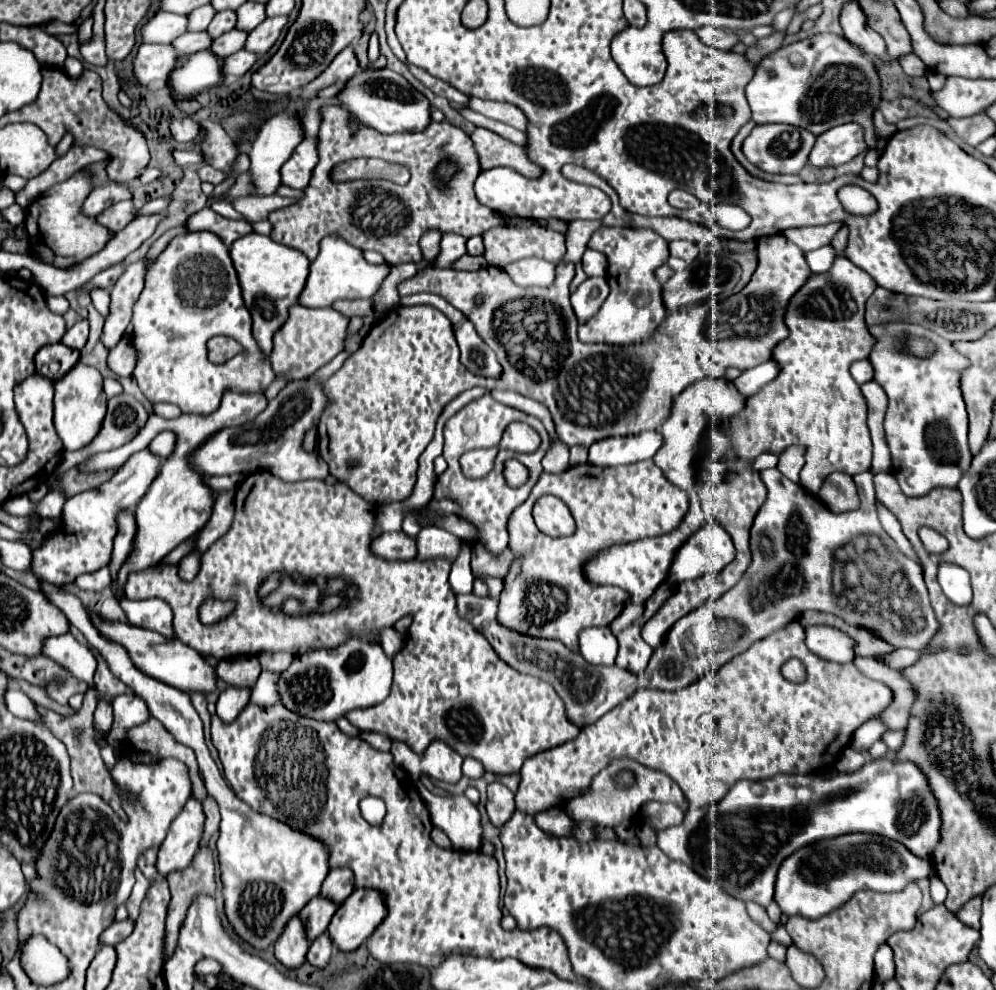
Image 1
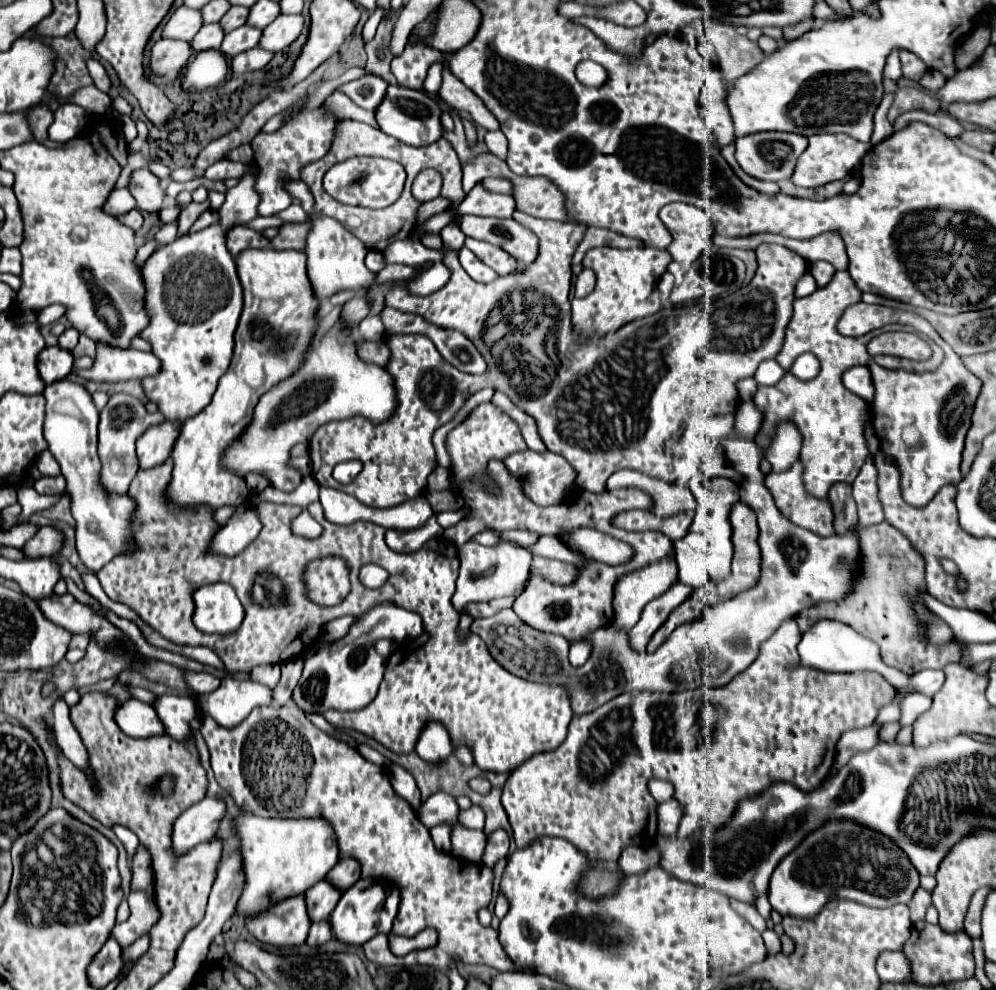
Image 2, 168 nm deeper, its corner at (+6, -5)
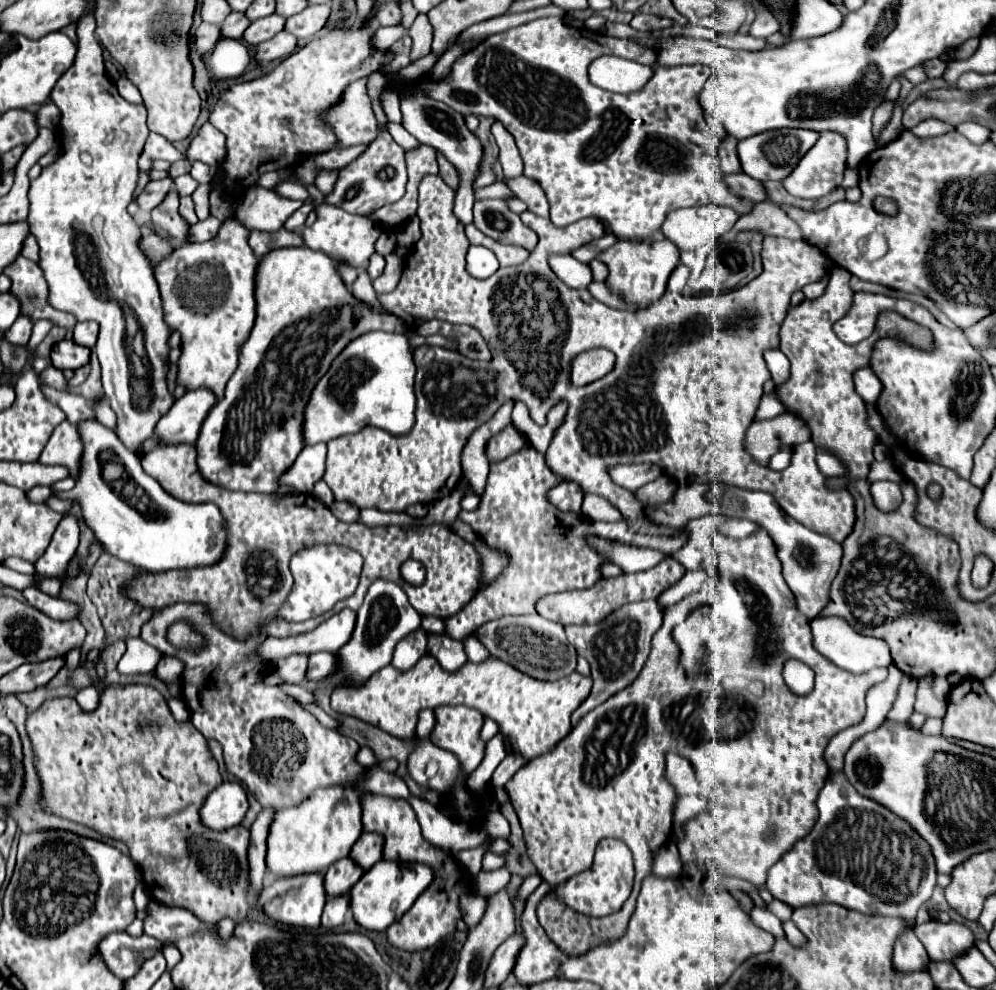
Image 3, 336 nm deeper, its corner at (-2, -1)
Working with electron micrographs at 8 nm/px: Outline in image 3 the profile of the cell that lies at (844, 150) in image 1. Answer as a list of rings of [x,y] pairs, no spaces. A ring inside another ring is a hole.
[[[821,133],[819,141],[815,143],[813,151],[809,151],[809,155],[805,155],[805,159],[801,159],[801,163],[793,169],[793,173],[789,177],[783,179],[783,189],[799,199],[819,199],[829,195],[833,189],[837,189],[843,181],[843,173],[847,169],[847,143],[845,139],[841,139],[841,135],[837,133]]]

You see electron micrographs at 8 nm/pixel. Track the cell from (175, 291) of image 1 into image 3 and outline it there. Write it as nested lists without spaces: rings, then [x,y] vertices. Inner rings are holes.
[[[229,217],[215,239],[209,243],[187,243],[185,247],[177,247],[173,255],[163,259],[155,269],[165,323],[183,337],[179,383],[187,385],[187,389],[209,387],[219,399],[229,375],[233,375],[237,367],[237,347],[249,337],[257,315],[255,275],[259,257],[253,255],[247,237],[249,231],[237,227],[233,217]]]

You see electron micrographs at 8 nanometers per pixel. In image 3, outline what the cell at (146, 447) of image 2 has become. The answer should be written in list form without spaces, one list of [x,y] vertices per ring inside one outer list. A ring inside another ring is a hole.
[[[207,387],[187,391],[157,423],[157,437],[163,445],[193,443],[199,435],[205,415],[215,403],[217,395],[213,395],[213,391]]]

